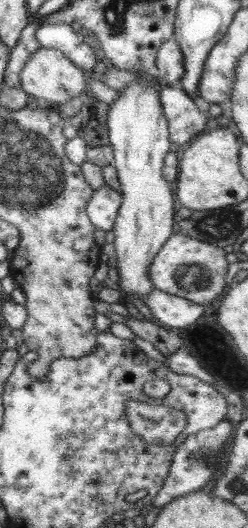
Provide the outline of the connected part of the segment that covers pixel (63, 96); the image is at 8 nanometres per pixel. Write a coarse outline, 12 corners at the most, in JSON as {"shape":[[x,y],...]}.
{"shape":[[61,50],[32,51],[26,94],[56,106],[89,96],[88,76]]}

